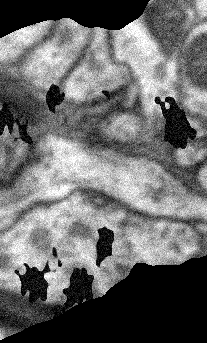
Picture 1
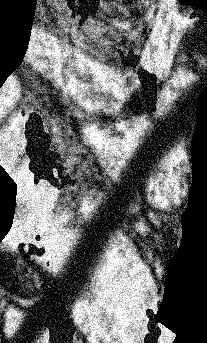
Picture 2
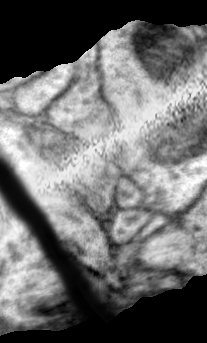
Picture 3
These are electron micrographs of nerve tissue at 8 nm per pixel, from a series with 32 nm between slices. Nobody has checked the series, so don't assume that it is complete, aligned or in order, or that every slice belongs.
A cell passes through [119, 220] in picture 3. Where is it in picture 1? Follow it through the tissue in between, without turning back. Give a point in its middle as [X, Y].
[189, 155]

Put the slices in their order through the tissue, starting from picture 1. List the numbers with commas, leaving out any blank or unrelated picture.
1, 2, 3

